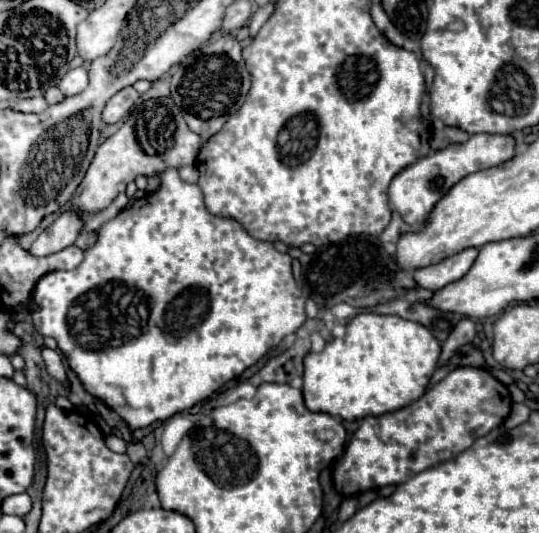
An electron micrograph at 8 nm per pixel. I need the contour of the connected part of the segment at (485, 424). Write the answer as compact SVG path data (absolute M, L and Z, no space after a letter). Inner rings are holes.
M456 367L438 385L434 385L426 395L422 395L418 401L410 403L408 407L398 409L394 413L380 415L380 417L366 417L362 421L360 429L354 433L344 455L336 463L336 469L334 469L336 489L342 495L356 495L356 493L378 489L384 485L404 483L412 475L456 457L458 453L468 449L478 437L484 437L498 425L502 425L502 421L510 413L510 407L512 407L512 399L510 399L506 385L494 379L488 371L476 369L476 367L472 369Z

